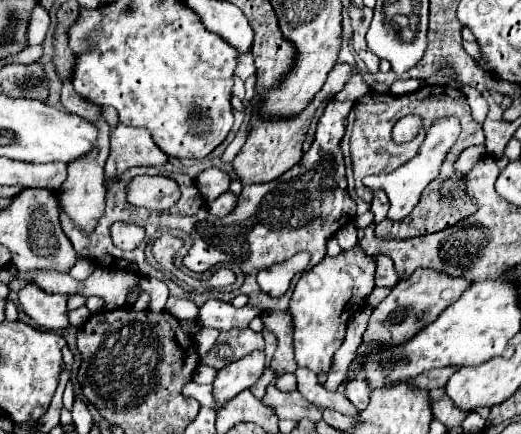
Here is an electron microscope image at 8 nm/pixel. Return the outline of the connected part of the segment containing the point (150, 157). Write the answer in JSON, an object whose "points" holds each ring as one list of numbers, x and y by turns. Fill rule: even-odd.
{"points":[[119,124,111,132,111,154,105,164,105,178,115,180,135,166,163,166,169,156,153,142,147,130]]}

